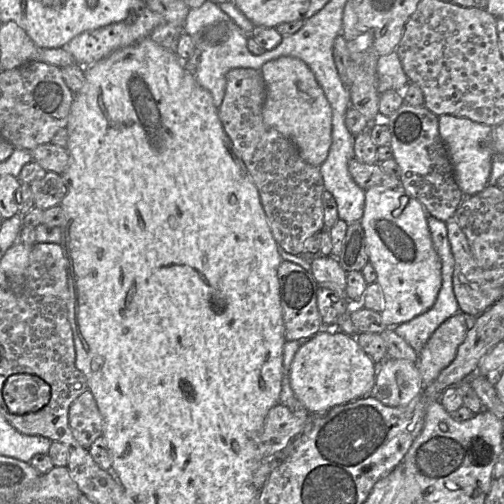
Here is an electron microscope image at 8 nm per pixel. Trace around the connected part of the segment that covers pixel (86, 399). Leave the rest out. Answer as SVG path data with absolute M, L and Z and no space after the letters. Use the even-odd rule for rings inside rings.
M89 390L71 404L68 422L76 441L87 450L97 438L102 436L103 419Z

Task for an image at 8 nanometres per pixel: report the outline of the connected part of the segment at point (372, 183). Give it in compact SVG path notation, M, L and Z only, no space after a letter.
M354 157L348 163L348 170L355 183L364 191L371 187L388 189L402 187L400 178L386 174L379 163L365 164Z

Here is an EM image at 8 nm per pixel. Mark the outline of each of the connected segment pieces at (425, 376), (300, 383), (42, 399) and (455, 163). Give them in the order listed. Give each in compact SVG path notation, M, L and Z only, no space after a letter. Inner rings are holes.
M462 311L443 322L418 354L417 367L423 388L429 386L455 358L475 316Z
M322 328L297 350L290 367L290 385L295 397L310 414L371 394L378 366L360 347L355 337L332 328Z
M14 374L3 386L3 399L9 412L28 414L42 409L50 400L50 386L31 374Z
M440 115L439 135L450 158L456 183L464 195L481 192L489 182L493 152L493 127L474 122L465 117Z

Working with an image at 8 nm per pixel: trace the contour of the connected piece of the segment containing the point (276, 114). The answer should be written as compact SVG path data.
M283 56L266 62L260 73L266 86L265 125L290 139L305 162L320 167L332 143L332 111L313 72L302 60Z

